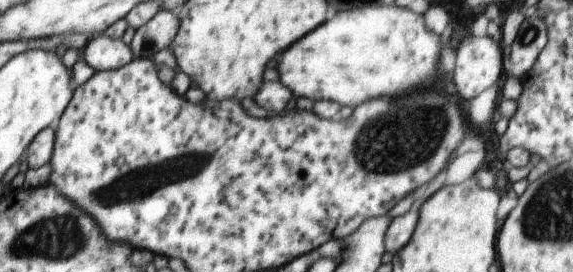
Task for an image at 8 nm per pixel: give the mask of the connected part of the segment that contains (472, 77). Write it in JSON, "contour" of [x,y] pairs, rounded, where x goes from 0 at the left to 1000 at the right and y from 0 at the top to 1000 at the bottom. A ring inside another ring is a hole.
{"contour":[[[812,136],[787,206],[799,353],[812,379],[838,353],[874,283],[874,180],[857,136]]]}

